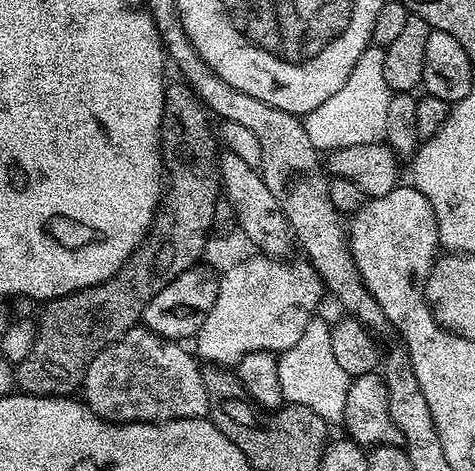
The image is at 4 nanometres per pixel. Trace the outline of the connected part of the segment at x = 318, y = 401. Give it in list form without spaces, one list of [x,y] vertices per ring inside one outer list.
[[[319,317],[312,318],[297,345],[280,354],[278,376],[281,393],[288,404],[305,405],[305,409],[313,409],[313,413],[328,425],[339,425],[343,422],[345,396],[349,394],[351,377],[334,360],[330,328],[330,324],[319,320]]]

